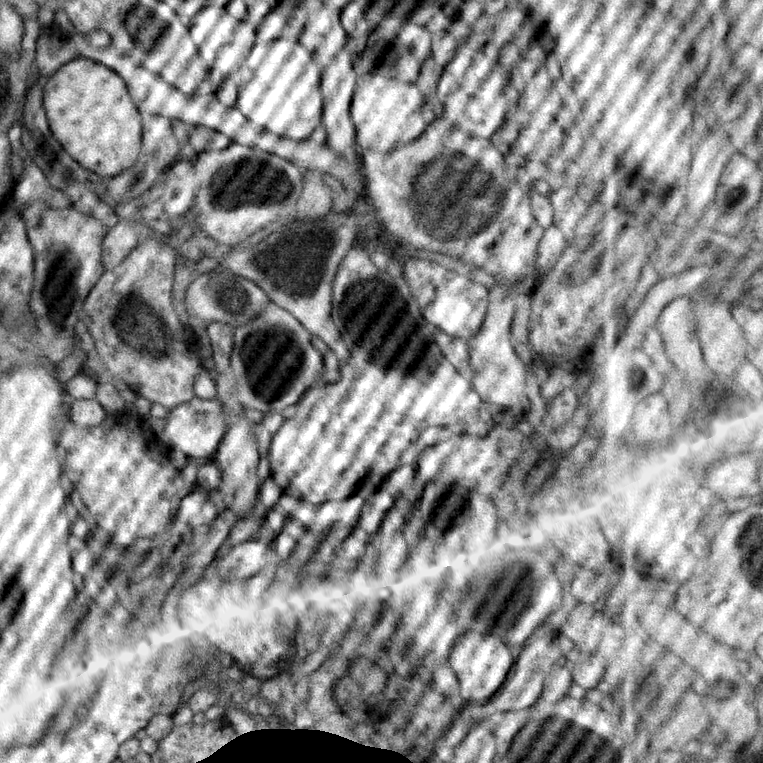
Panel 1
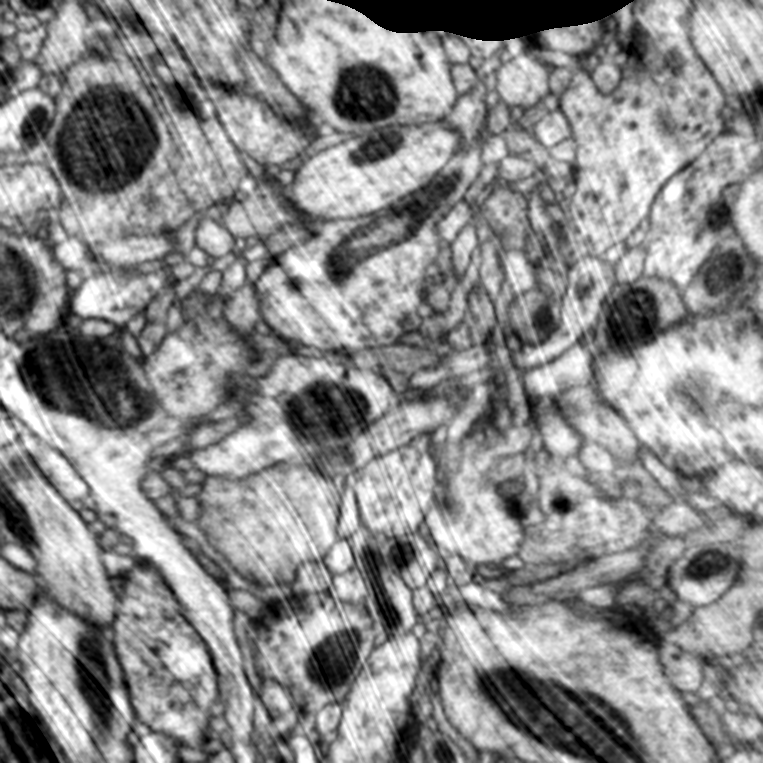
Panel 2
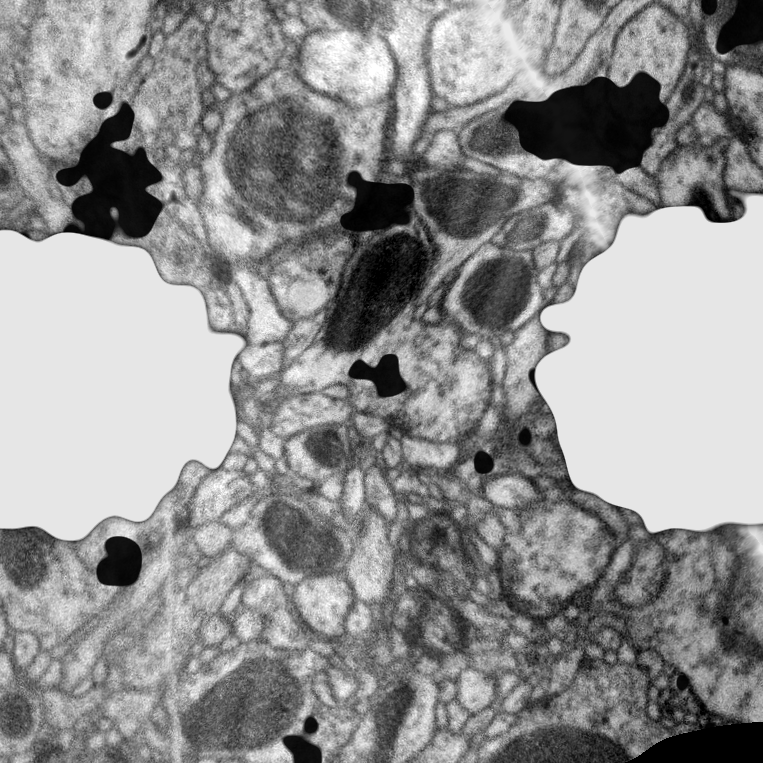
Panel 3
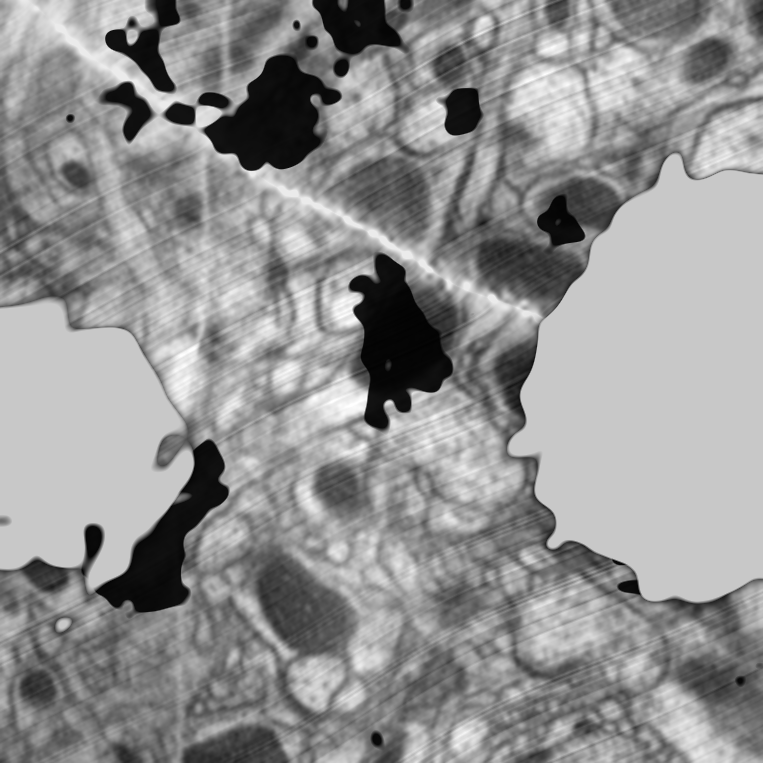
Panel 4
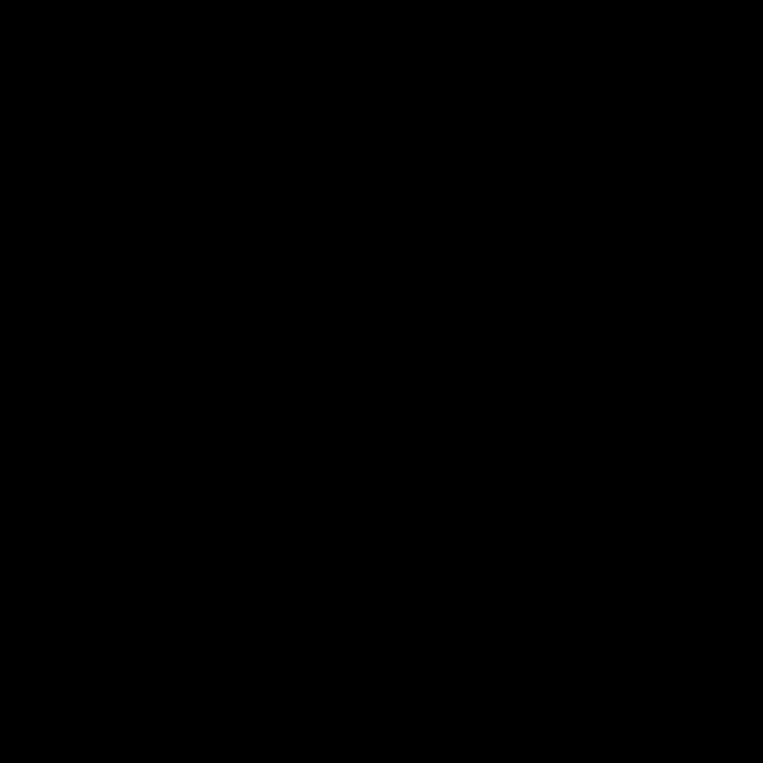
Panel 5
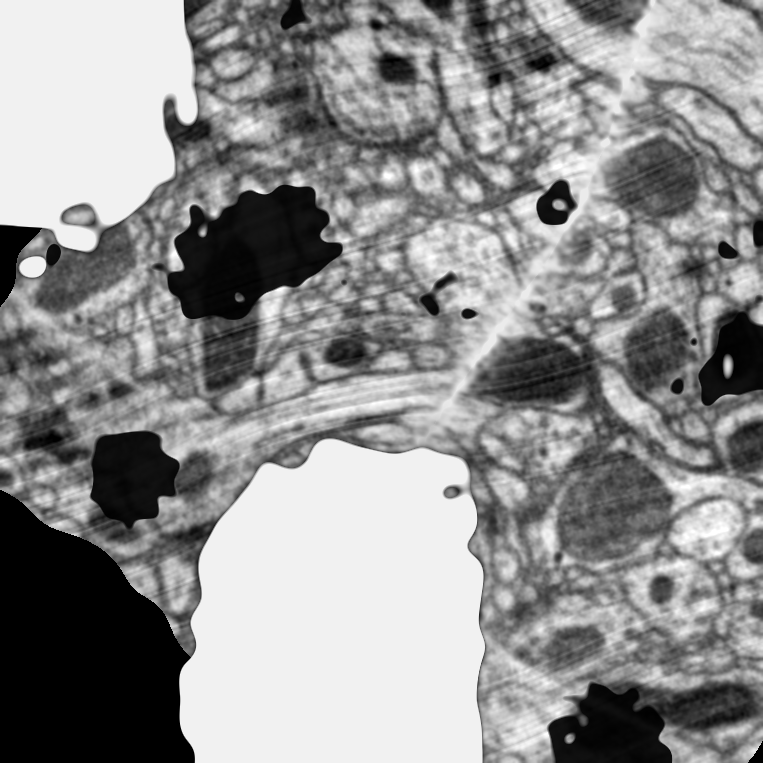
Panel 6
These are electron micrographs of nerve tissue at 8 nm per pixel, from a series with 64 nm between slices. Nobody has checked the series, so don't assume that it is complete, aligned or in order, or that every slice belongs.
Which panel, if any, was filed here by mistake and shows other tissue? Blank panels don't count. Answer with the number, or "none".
2

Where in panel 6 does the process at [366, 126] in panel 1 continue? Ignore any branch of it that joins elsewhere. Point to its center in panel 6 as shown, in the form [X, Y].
[705, 533]

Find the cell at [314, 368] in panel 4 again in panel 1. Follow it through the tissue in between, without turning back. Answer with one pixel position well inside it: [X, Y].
[455, 350]

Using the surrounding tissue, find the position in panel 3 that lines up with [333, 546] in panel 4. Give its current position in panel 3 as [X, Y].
[326, 485]

